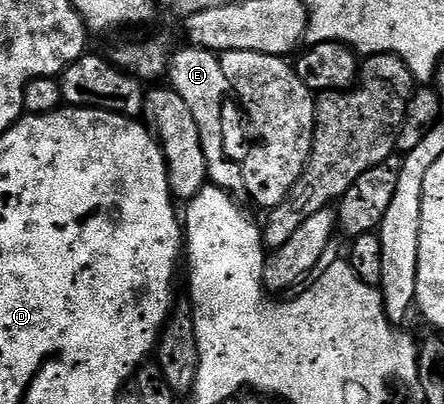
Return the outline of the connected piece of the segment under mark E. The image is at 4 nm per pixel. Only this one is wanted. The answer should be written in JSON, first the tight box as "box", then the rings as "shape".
{"box":[165,45,245,192],"shape":[[[183,45],[175,56],[170,56],[165,75],[177,97],[184,99],[189,113],[193,113],[193,121],[197,121],[197,133],[201,133],[201,147],[205,149],[208,180],[229,192],[242,192],[245,185],[243,164],[227,152],[227,135],[223,132],[223,102],[227,95],[229,99],[231,86],[221,69],[219,55],[203,47]]]}

